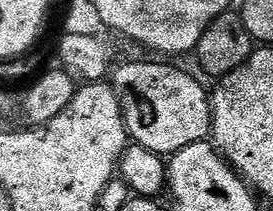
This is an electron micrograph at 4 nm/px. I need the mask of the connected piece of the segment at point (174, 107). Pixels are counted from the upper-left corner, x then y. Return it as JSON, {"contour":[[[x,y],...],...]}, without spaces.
{"contour":[[[136,60],[133,64],[124,64],[119,68],[120,65],[111,73],[110,83],[120,99],[128,135],[135,143],[146,146],[146,150],[170,158],[178,150],[186,150],[186,146],[194,146],[194,142],[202,142],[211,137],[210,92],[207,87],[204,89],[190,73],[183,72],[180,68],[171,68],[168,64],[147,64],[144,60]]]}

